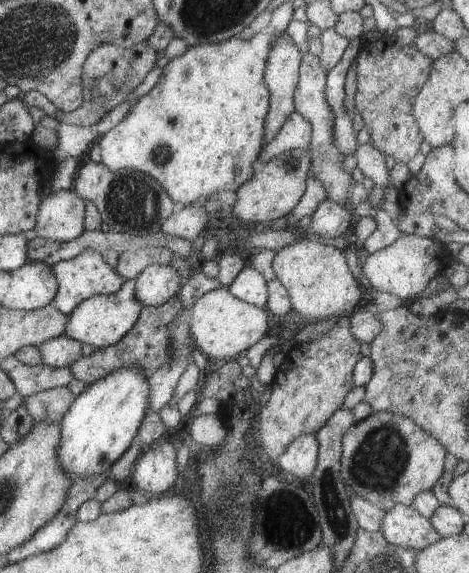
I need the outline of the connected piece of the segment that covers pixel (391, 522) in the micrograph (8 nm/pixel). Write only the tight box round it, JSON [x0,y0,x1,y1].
[379,504,440,552]

